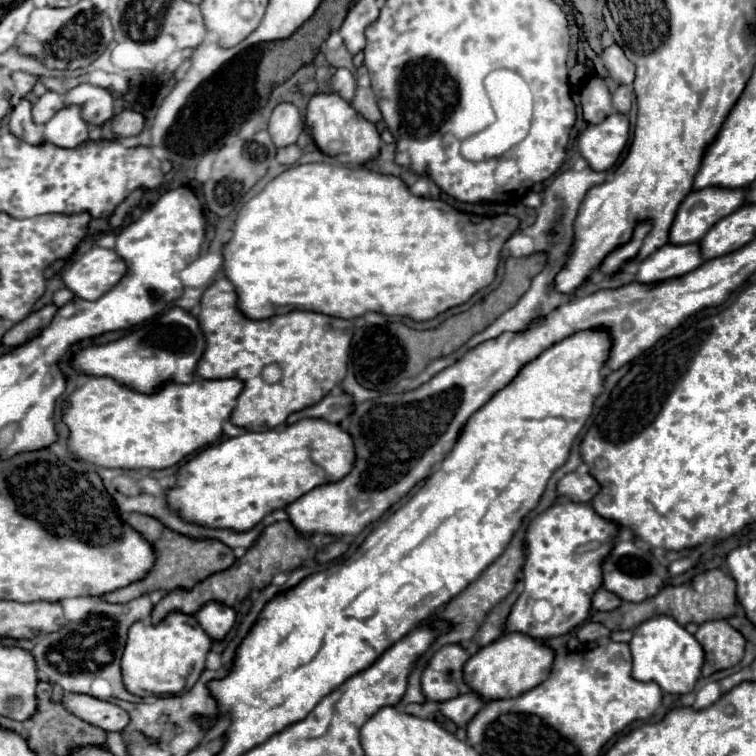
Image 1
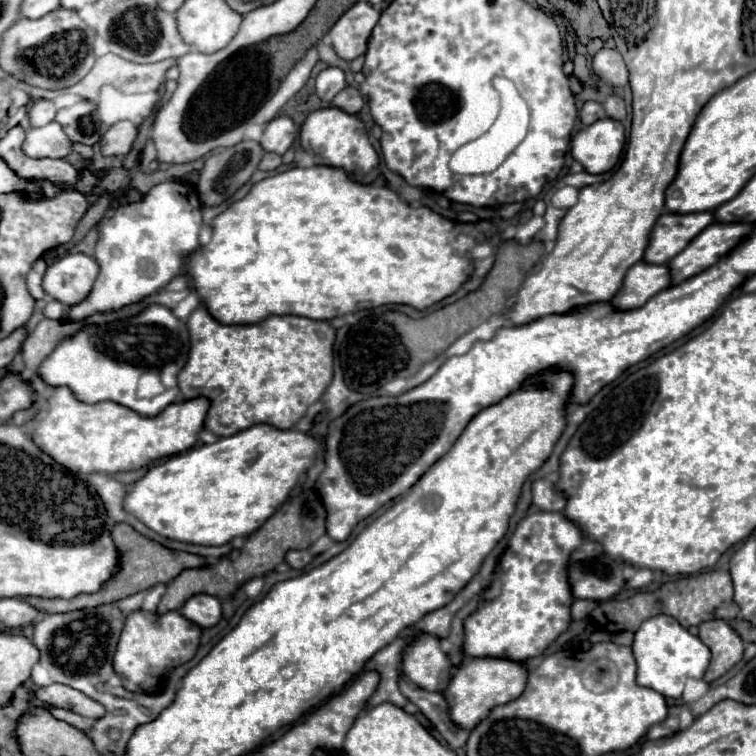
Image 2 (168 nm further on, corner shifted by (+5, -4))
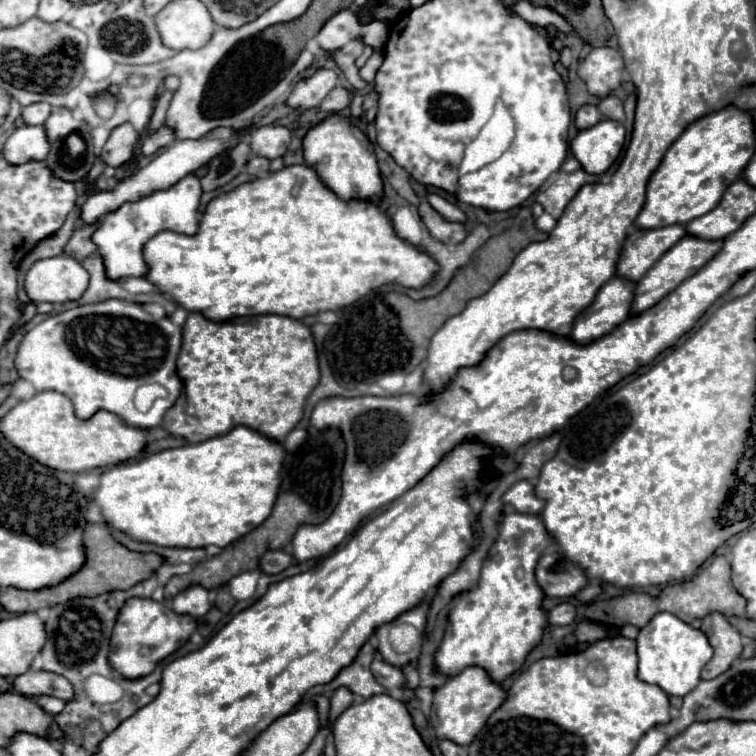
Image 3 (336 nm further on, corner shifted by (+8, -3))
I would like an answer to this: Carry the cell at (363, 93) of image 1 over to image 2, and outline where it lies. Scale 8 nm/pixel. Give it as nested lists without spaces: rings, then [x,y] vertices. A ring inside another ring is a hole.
[[[345,87],[335,99],[333,99],[333,105],[351,113],[351,115],[357,115],[361,109],[363,109],[363,97],[359,93],[357,87]]]

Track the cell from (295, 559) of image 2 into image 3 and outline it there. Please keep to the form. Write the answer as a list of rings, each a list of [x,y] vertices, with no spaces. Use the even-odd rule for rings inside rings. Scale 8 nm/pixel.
[[[268,550],[262,558],[258,568],[264,574],[280,574],[282,570],[286,570],[292,564],[292,554],[288,550]]]

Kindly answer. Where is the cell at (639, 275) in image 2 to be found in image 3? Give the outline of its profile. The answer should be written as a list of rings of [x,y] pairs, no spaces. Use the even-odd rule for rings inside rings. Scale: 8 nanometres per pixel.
[[[614,276],[598,290],[594,302],[576,316],[568,338],[574,344],[590,344],[606,336],[626,320],[632,298],[634,282]]]

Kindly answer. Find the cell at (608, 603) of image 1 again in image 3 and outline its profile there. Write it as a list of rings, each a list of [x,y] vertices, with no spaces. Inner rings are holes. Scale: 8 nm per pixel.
[[[562,602],[548,612],[548,622],[556,624],[556,626],[572,624],[574,618],[576,618],[576,606],[572,602]]]

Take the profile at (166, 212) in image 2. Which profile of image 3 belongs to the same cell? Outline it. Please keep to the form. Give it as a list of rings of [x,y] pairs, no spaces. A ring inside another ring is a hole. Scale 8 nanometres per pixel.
[[[190,174],[168,190],[154,192],[152,196],[142,198],[138,202],[126,202],[116,212],[110,212],[92,236],[94,244],[98,246],[98,252],[102,254],[108,278],[120,280],[126,276],[146,276],[142,246],[154,234],[158,234],[162,230],[174,230],[174,232],[192,236],[198,230],[196,210],[200,204],[200,196],[202,196],[200,180],[194,174]]]

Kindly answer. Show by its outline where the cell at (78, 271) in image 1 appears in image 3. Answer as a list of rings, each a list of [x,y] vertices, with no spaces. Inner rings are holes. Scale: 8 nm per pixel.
[[[66,253],[34,262],[24,278],[24,290],[32,302],[78,300],[86,288],[88,272]]]

